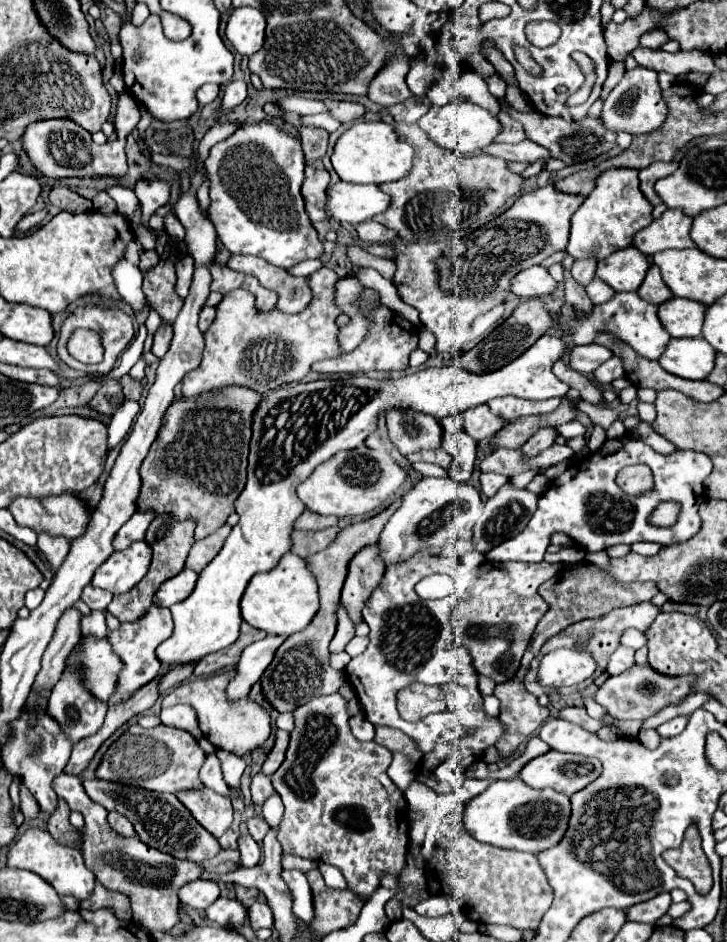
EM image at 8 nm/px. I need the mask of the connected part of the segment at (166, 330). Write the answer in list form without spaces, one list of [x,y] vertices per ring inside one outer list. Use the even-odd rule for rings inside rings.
[[[161,320],[161,326],[159,326],[157,332],[155,332],[155,340],[153,340],[151,352],[161,358],[161,356],[167,352],[171,338],[173,338],[173,328],[171,328],[171,324],[167,324],[167,320]]]

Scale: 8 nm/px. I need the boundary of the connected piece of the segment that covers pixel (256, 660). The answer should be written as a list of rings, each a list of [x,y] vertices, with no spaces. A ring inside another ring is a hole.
[[[265,636],[263,640],[257,640],[243,650],[235,668],[237,674],[225,690],[229,702],[239,702],[251,692],[253,684],[261,678],[265,668],[271,664],[273,654],[281,642],[283,642],[281,636]]]

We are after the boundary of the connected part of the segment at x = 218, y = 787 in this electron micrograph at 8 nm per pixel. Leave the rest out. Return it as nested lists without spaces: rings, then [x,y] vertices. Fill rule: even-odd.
[[[217,750],[211,752],[211,754],[207,754],[207,758],[205,758],[205,764],[201,768],[201,782],[205,786],[213,788],[215,792],[223,794],[223,796],[231,794],[229,788],[227,788],[227,784],[225,784],[225,780],[223,780],[223,772],[221,772],[221,762],[217,758]]]

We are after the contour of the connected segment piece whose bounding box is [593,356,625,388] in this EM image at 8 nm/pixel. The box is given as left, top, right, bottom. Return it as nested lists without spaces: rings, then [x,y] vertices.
[[[613,356],[609,362],[601,364],[595,372],[593,372],[593,378],[595,382],[601,386],[601,388],[609,388],[613,380],[621,378],[625,372],[623,372],[623,366],[621,366],[621,358],[619,356]]]

